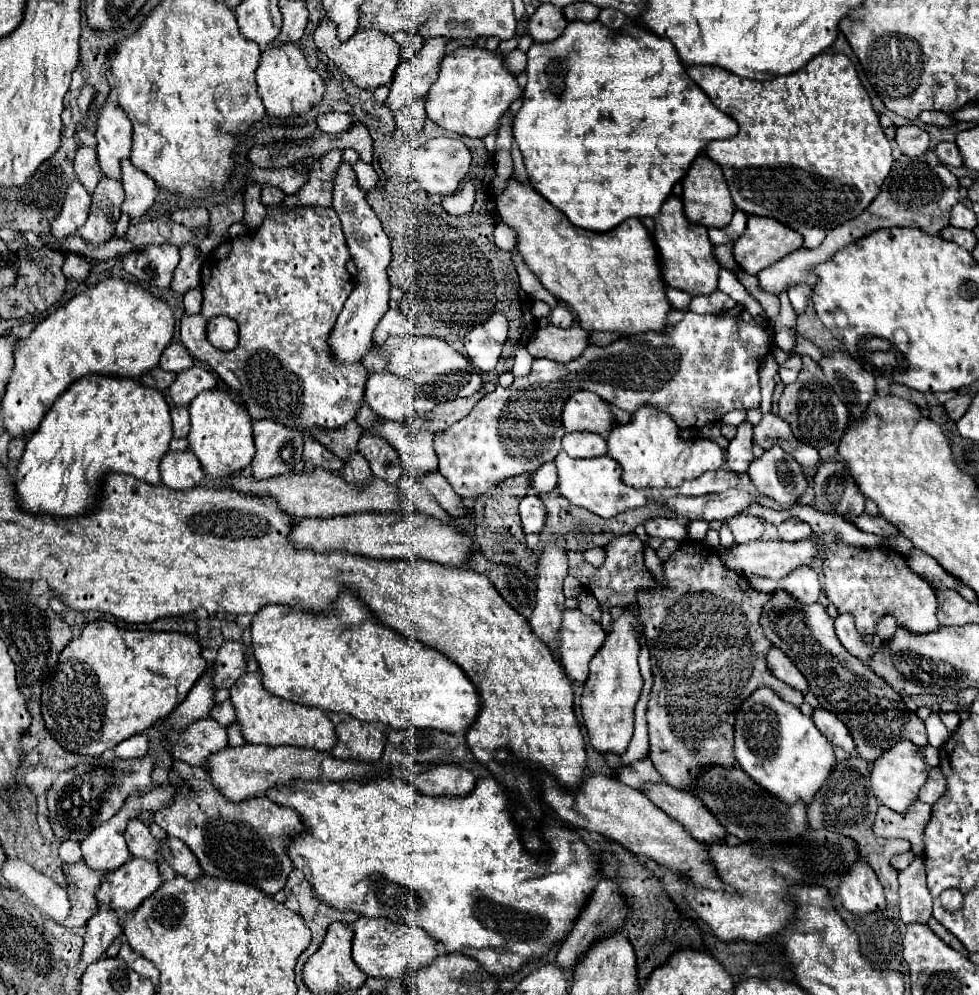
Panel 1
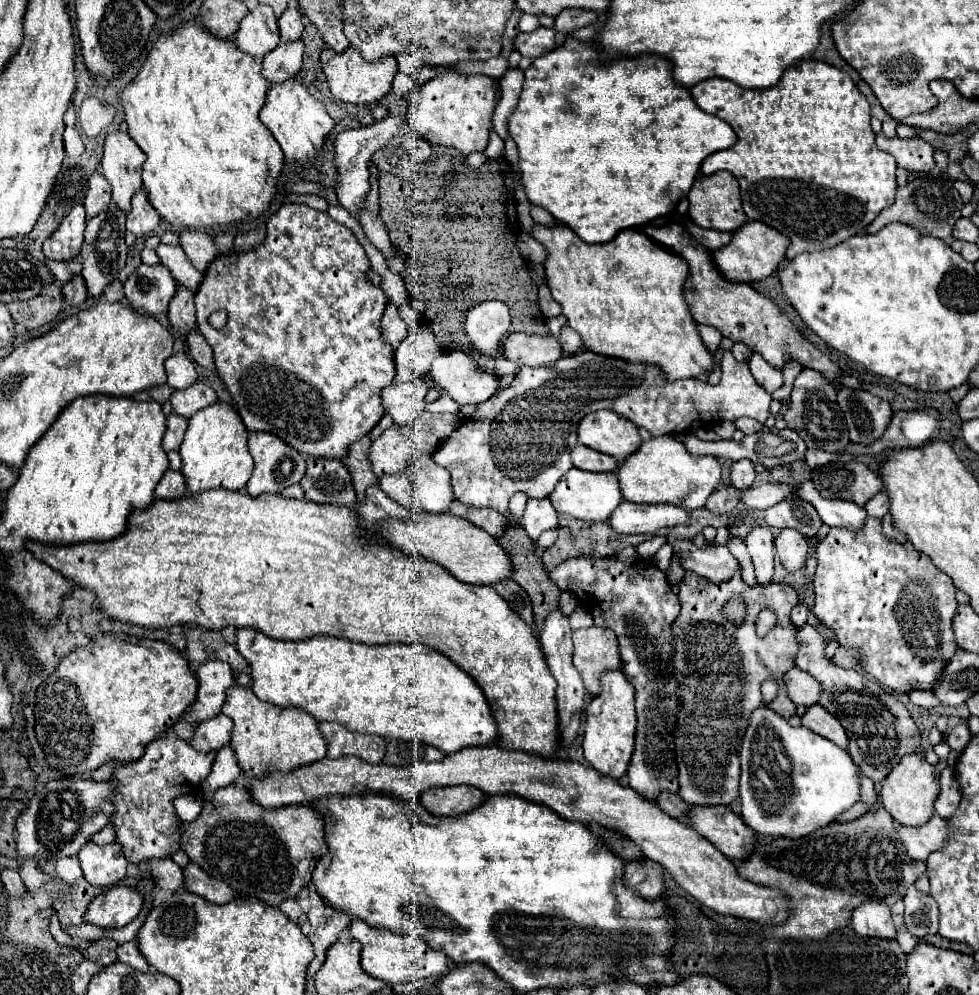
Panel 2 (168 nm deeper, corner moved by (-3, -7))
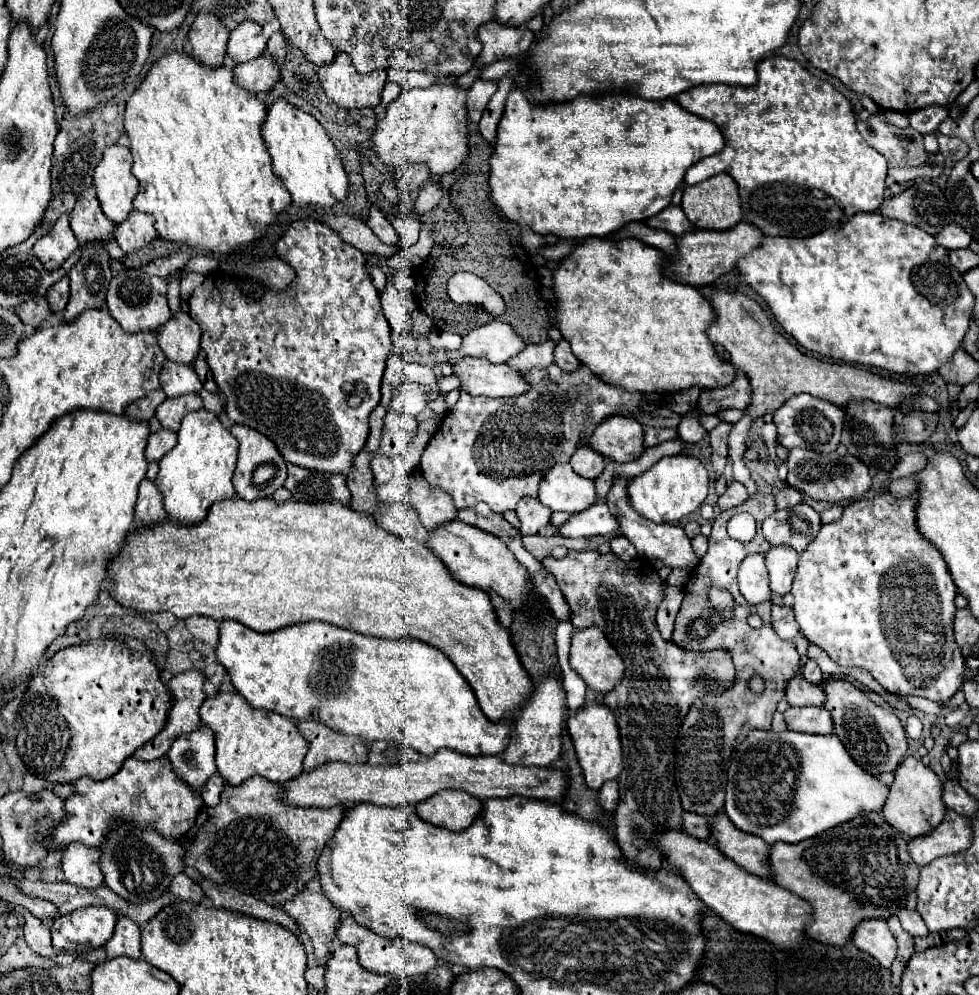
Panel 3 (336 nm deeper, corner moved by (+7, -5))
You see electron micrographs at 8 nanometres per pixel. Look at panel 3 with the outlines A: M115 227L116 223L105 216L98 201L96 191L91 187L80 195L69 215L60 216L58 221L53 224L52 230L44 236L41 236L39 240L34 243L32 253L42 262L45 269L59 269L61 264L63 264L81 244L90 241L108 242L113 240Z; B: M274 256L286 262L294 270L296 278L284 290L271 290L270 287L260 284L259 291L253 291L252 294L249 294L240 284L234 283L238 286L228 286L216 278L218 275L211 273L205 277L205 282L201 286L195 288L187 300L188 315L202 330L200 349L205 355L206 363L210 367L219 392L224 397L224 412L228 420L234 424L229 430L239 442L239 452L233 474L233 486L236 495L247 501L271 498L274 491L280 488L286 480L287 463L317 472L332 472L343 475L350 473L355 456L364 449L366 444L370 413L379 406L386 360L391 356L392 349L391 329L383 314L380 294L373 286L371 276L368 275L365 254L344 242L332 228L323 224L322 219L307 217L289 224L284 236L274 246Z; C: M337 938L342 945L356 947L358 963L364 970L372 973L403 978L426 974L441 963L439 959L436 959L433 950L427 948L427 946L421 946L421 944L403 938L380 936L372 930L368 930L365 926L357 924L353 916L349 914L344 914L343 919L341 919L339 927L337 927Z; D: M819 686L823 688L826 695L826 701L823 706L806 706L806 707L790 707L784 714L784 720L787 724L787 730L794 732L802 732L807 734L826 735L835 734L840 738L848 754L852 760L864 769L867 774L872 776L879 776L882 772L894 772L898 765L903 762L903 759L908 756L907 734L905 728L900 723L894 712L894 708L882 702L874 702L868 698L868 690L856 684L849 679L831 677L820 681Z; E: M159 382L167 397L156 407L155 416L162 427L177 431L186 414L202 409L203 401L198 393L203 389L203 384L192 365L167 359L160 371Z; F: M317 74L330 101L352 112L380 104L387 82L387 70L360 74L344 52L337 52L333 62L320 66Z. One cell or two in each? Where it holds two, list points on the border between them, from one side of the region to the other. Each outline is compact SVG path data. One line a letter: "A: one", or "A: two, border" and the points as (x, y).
A: two, border (69, 215), (69, 228), (80, 245)
B: two, border (234, 424), (248, 425), (262, 433), (275, 445), (286, 463)
C: one
D: two, border (823, 707), (827, 709), (831, 716), (833, 732)
E: two, border (197, 393), (191, 391), (175, 397), (167, 397)
F: one

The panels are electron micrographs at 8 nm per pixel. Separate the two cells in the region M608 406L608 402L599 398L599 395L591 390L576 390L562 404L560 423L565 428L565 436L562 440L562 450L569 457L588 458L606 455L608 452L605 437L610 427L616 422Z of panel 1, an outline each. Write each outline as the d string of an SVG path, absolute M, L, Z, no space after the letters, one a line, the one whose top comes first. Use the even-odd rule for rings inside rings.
M576 390L562 404L560 423L565 432L588 431L604 437L616 422L608 402L591 390Z
M588 431L565 432L562 450L573 458L599 457L608 452L605 437Z

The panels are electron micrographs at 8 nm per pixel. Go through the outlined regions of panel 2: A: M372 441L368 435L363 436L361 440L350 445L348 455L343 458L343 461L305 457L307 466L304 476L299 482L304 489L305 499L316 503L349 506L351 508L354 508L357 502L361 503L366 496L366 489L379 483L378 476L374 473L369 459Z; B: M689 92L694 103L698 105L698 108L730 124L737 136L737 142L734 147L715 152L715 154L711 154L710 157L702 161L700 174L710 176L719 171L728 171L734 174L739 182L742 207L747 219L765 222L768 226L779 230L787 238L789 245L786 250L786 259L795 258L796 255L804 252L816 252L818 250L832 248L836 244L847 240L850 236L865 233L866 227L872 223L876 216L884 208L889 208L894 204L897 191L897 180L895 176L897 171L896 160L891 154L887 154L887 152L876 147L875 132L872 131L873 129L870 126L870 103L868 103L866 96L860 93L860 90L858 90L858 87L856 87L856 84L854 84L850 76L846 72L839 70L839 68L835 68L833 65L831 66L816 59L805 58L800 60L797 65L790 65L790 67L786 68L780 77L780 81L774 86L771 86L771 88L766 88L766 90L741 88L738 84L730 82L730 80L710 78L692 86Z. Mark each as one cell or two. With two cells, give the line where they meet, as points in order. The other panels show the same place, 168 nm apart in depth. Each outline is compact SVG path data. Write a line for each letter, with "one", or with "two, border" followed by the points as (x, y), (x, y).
A: two, border (343, 461), (351, 479), (357, 501)
B: one

